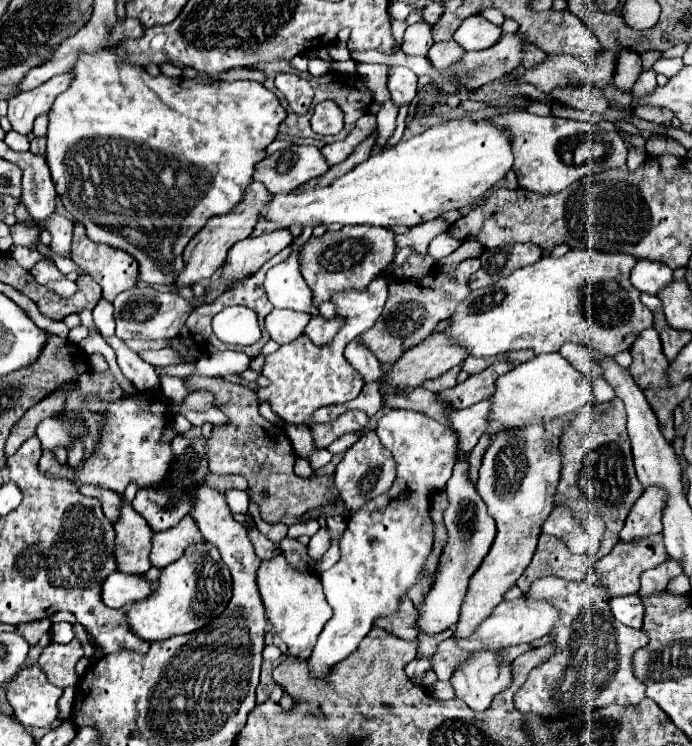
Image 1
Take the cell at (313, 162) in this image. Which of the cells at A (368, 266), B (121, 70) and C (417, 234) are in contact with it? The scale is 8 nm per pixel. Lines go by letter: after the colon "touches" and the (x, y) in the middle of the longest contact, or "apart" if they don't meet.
A: apart
B: touches (255, 165)
C: apart

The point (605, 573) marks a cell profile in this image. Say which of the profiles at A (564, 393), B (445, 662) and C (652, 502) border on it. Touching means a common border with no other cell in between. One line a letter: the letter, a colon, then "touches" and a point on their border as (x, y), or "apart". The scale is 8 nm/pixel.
A: apart
B: apart
C: touches (640, 538)

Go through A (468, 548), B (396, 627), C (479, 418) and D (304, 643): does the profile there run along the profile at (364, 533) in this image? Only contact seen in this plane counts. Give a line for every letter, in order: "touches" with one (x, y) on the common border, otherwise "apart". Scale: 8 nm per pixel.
A: touches (450, 476)
B: touches (391, 613)
C: touches (456, 441)
D: touches (328, 620)

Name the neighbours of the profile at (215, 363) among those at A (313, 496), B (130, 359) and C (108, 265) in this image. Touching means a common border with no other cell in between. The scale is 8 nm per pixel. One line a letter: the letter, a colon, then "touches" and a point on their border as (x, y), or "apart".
A: touches (203, 375)
B: touches (155, 372)
C: apart

